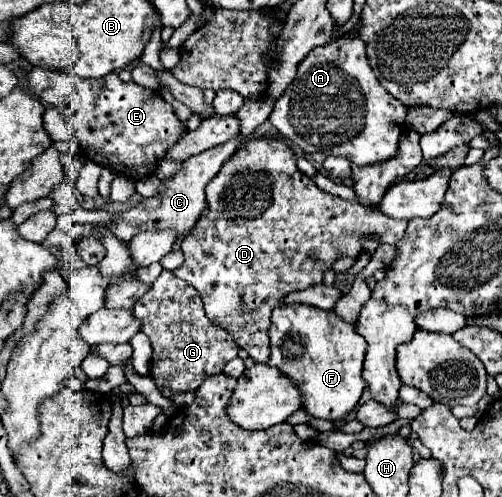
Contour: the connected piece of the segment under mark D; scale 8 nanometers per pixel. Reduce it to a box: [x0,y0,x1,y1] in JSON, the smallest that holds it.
[172,135,406,363]

